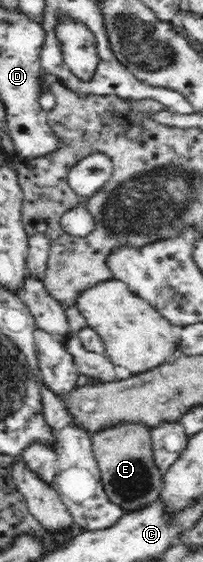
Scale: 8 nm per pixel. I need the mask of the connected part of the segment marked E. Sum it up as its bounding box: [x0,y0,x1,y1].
[93,421,164,512]

